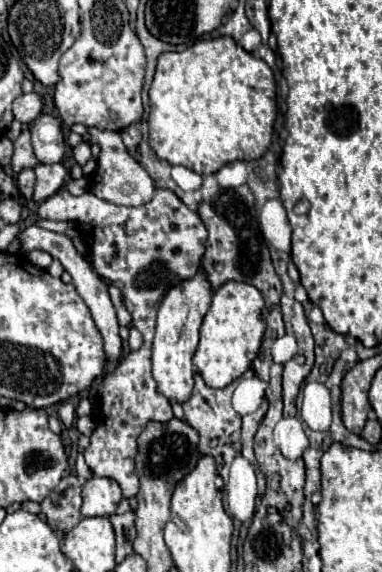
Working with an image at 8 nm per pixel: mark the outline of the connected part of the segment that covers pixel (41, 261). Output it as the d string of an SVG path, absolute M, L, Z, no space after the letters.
M30 251L28 253L28 259L36 265L36 267L42 267L42 269L48 269L50 263L52 263L52 257L44 251Z

